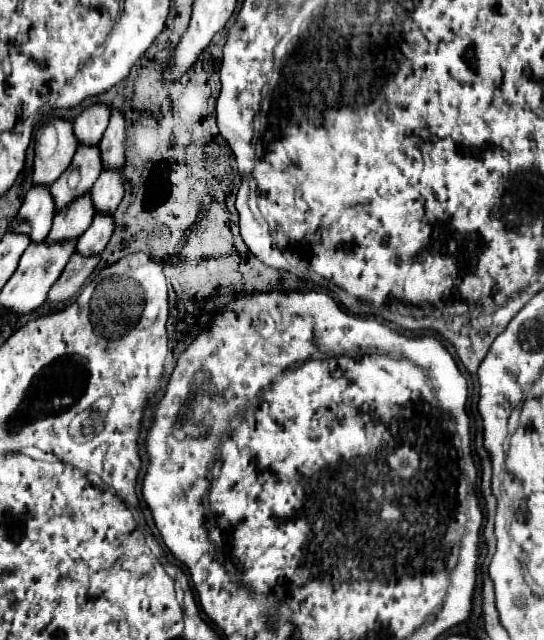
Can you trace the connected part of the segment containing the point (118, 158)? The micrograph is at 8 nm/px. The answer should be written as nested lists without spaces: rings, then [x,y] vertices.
[[[112,109],[110,125],[104,131],[104,137],[100,141],[102,151],[102,165],[104,167],[122,167],[124,165],[124,141],[126,141],[126,119],[122,119],[120,109]]]

